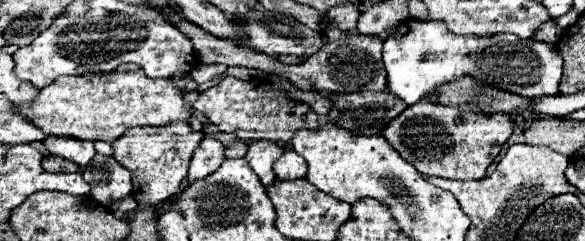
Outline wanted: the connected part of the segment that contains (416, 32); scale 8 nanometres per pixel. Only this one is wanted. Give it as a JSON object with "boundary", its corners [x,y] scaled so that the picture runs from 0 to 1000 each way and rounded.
{"boundary":[[[694,87],[694,112],[680,112],[656,170],[656,278],[663,328],[663,378],[691,411],[697,436],[738,394],[738,378],[759,344],[807,311],[824,344],[858,361],[892,402],[954,394],[954,344],[961,320],[961,237],[944,178],[923,178],[913,162],[889,162],[882,145],[855,137],[838,154],[779,145],[752,87]]]}

